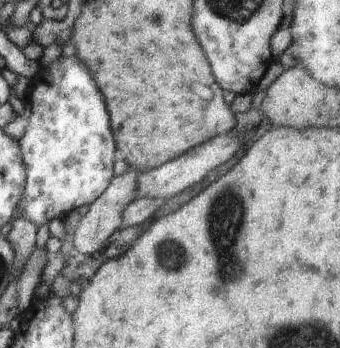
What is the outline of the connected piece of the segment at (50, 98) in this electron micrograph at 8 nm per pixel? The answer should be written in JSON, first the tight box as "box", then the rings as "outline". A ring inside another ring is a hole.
{"box":[20,56,115,226],"outline":[[[61,56],[50,66],[33,63],[33,75],[30,76],[30,92],[23,98],[27,107],[28,124],[20,138],[24,164],[27,168],[23,200],[20,201],[20,216],[27,217],[37,226],[47,224],[51,218],[63,219],[75,208],[94,203],[105,194],[113,178],[115,164],[115,140],[109,126],[109,114],[105,102],[93,84],[89,72],[79,60]]]}

